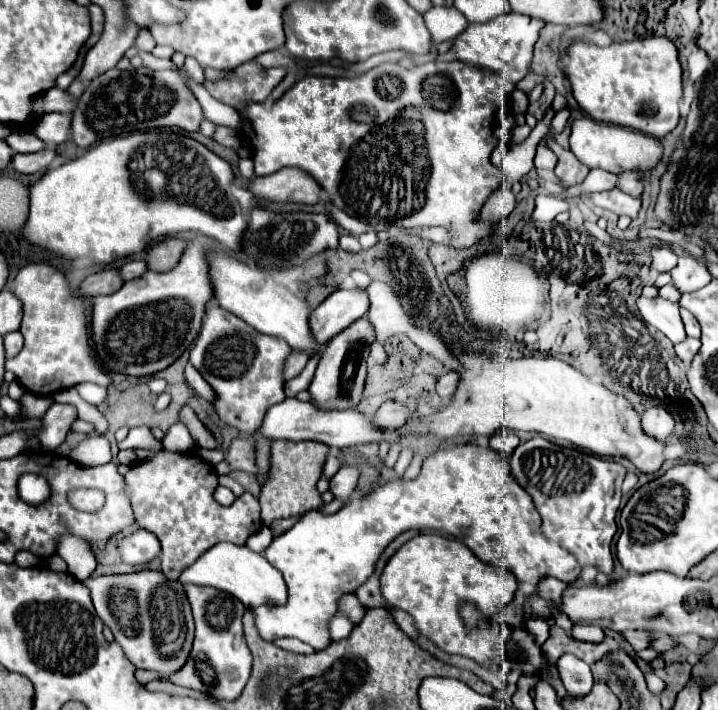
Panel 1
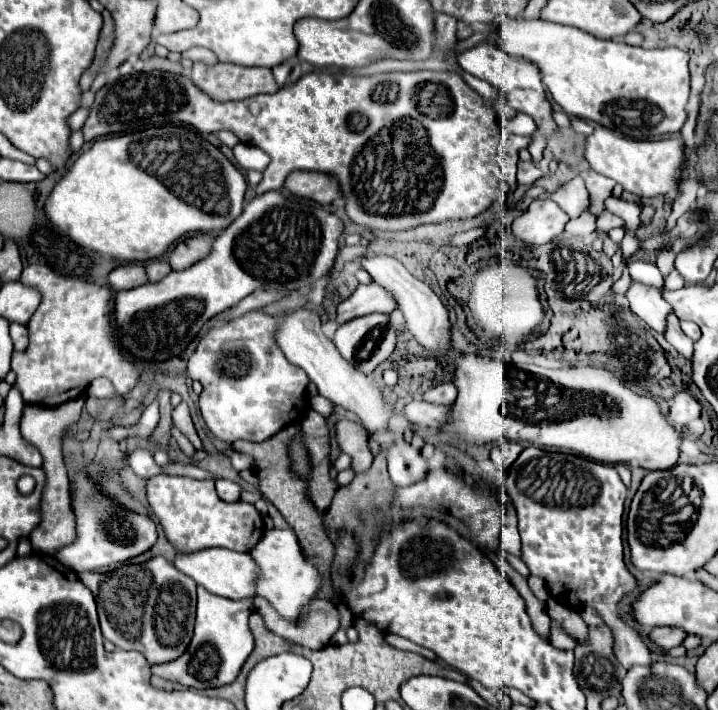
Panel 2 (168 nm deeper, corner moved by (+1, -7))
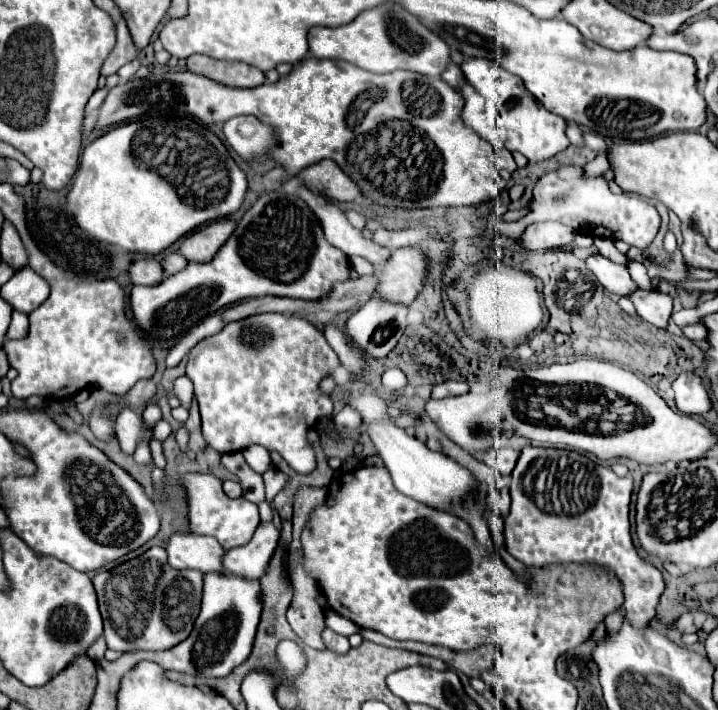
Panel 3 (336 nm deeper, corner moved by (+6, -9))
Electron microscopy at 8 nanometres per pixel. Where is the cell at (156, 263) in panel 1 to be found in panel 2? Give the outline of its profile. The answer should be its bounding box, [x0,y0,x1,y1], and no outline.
[168,234,214,270]

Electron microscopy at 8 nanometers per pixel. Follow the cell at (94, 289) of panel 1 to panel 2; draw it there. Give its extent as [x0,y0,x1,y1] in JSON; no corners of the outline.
[108,264,146,292]

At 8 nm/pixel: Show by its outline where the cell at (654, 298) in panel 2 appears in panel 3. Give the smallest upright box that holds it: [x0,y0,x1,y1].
[585,254,637,296]

